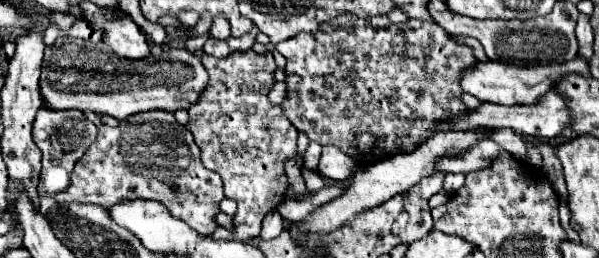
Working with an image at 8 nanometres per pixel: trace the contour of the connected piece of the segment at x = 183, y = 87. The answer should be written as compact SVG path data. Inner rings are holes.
M71 37L59 39L59 53L63 49L65 55L59 57L59 67L43 67L41 71L41 95L45 99L45 105L57 111L89 109L99 115L111 115L119 121L129 115L153 109L175 113L177 109L189 109L193 103L197 103L209 81L201 59L191 53L187 53L187 63L149 63L149 59L131 61L121 59L119 55L109 51L105 43L91 43ZM75 63L81 63L81 67L75 67Z

